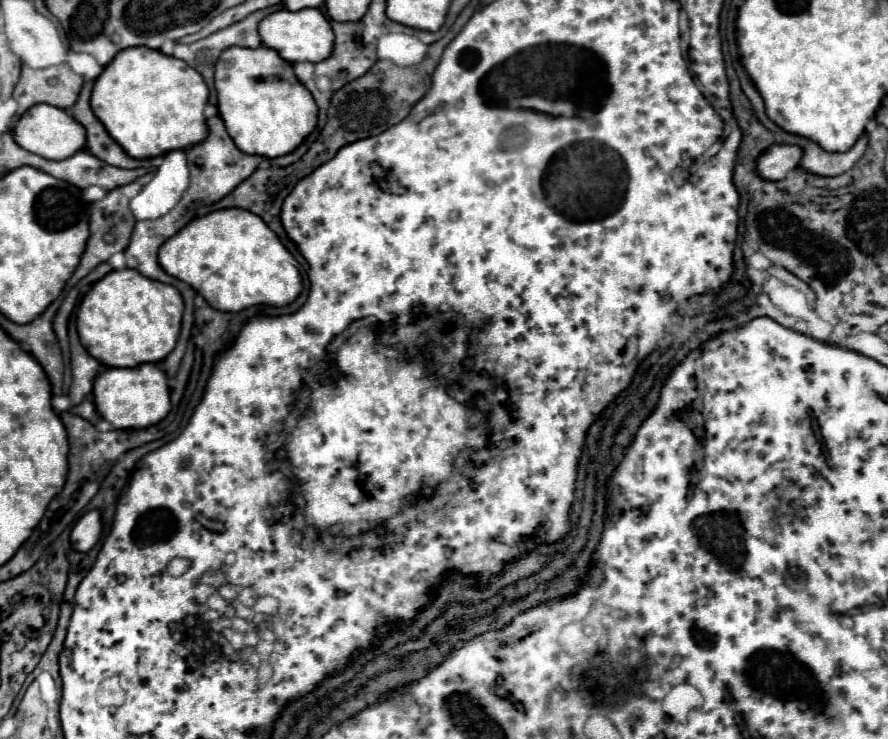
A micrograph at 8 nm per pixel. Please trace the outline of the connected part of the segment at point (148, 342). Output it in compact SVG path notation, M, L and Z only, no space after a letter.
M135 269L111 271L107 277L99 279L93 289L83 297L77 309L77 333L81 345L107 367L137 367L141 363L159 363L175 347L183 317L181 293L161 281L153 281Z

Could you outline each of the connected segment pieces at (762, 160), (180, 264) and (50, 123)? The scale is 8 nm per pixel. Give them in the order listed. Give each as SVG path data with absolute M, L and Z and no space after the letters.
M771 145L757 159L757 173L763 179L779 181L787 173L799 167L801 157L803 157L803 149L797 145Z
M219 209L187 223L175 237L159 247L159 265L173 277L189 283L199 291L205 301L219 311L241 311L251 305L287 305L301 293L301 275L293 265L293 255L283 247L279 237L251 211L245 209Z
M41 103L41 105L33 105L19 117L19 121L13 129L13 139L17 145L21 145L23 149L27 149L39 157L61 161L85 147L85 129L73 117L69 117L63 109Z

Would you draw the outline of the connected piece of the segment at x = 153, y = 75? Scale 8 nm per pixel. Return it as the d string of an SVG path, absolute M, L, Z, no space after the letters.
M135 47L117 53L115 61L95 79L91 109L129 157L149 159L173 149L187 149L207 137L203 115L207 97L203 77L185 61L155 49Z

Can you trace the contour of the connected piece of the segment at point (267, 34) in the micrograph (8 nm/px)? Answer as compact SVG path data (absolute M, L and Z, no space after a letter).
M301 9L301 11L275 11L267 15L259 23L259 35L263 39L263 45L269 49L275 49L279 57L283 57L289 63L299 63L299 61L311 61L319 63L331 55L333 49L333 31L329 21L319 9Z

